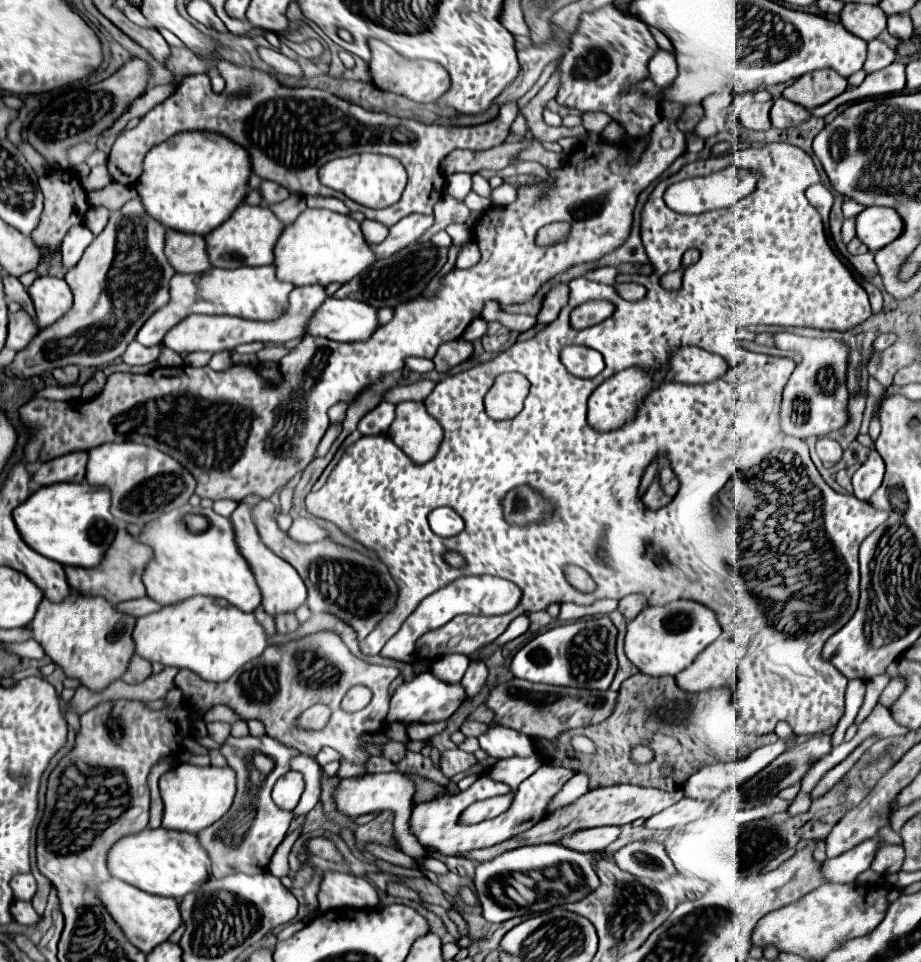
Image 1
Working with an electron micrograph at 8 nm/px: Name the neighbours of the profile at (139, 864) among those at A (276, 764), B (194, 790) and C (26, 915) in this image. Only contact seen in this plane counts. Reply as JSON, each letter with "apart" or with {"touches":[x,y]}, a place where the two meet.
{"A":{"touches":[207,852]},"B":{"touches":[179,830]},"C":"apart"}

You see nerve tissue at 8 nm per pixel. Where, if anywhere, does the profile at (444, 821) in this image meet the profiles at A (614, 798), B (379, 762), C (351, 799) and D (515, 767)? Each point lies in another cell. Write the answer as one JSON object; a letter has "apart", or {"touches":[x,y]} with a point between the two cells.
{"A":{"touches":[511,837]},"B":"apart","C":{"touches":[412,830]},"D":{"touches":[499,780]}}

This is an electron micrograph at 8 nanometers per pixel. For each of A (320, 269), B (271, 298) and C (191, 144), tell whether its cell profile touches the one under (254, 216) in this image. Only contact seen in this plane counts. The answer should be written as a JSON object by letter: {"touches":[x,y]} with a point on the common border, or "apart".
{"A":{"touches":[276,244]},"B":{"touches":[242,265]},"C":{"touches":[224,220]}}

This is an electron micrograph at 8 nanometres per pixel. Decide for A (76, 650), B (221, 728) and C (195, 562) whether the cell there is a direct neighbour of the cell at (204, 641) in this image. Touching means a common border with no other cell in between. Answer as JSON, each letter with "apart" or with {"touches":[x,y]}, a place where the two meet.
{"A":{"touches":[133,637]},"B":"apart","C":{"touches":[212,597]}}

